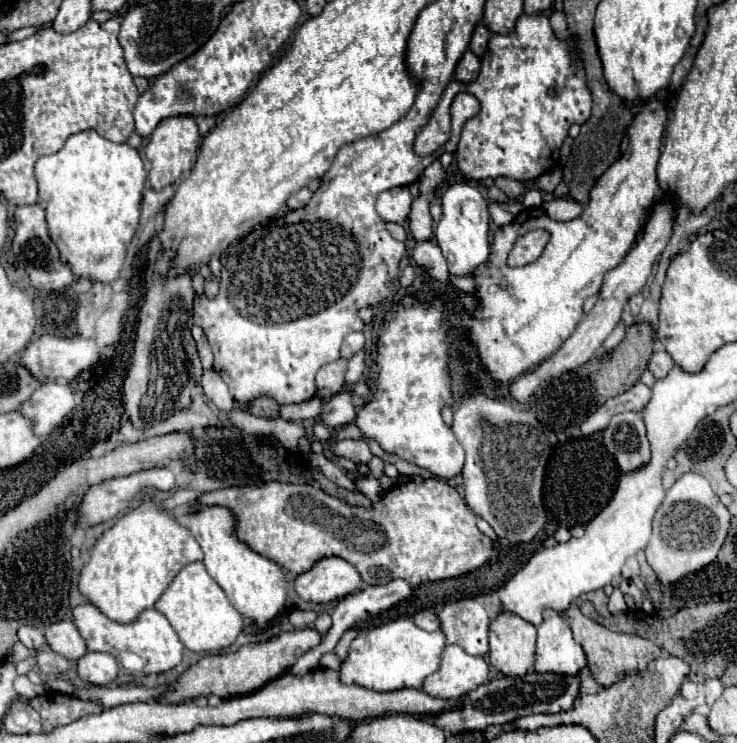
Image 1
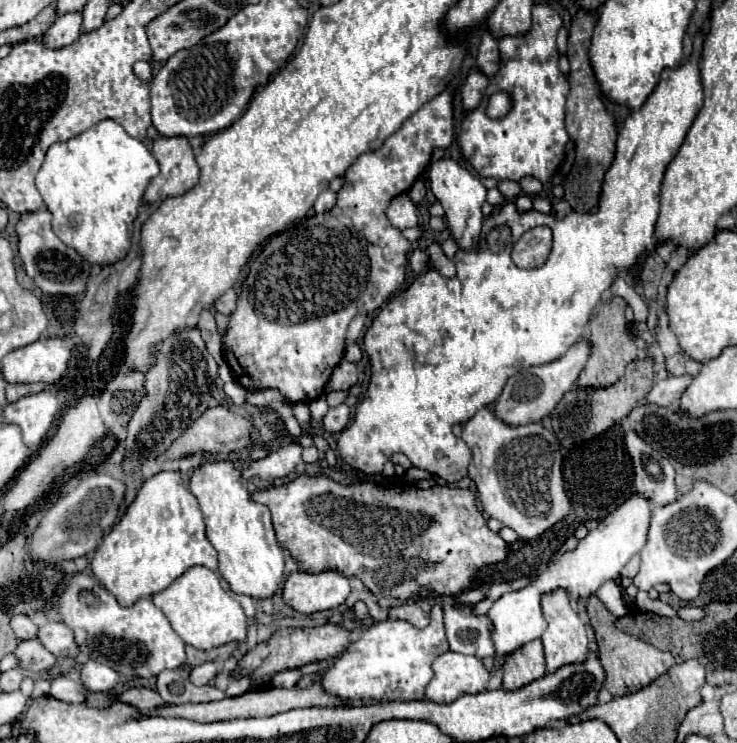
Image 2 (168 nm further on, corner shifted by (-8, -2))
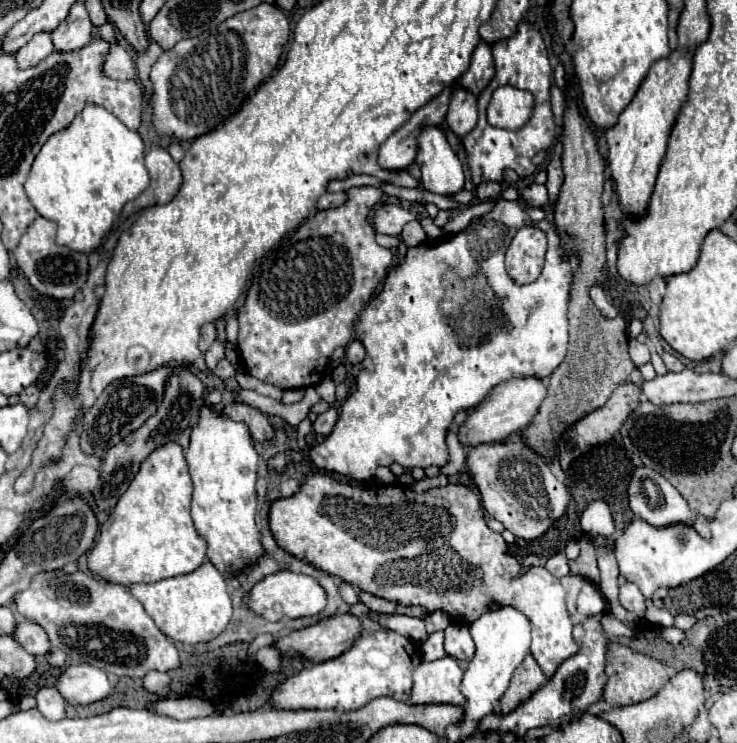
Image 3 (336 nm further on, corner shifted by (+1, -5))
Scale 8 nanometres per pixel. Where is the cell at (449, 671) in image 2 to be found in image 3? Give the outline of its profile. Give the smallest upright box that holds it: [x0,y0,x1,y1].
[410,657,466,705]

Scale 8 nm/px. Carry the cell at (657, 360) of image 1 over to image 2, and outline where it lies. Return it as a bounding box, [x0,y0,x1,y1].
[665,354,685,376]

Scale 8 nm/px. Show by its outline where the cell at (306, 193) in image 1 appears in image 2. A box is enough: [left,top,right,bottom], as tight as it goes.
[313,190,337,212]

